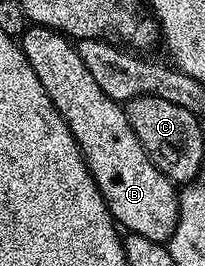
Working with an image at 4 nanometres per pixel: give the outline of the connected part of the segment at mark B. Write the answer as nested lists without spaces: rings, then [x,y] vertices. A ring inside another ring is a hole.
[[[31,25],[26,33],[21,35],[20,45],[28,64],[32,64],[32,72],[36,72],[40,84],[44,84],[44,92],[48,92],[56,112],[60,112],[60,116],[68,124],[82,158],[86,161],[86,167],[92,172],[115,223],[122,228],[130,226],[126,227],[129,233],[148,236],[148,240],[153,242],[169,243],[170,235],[176,232],[179,191],[170,179],[164,178],[154,163],[147,159],[144,148],[138,145],[136,132],[130,130],[128,116],[123,107],[114,103],[111,98],[106,98],[104,92],[98,90],[96,79],[90,75],[88,68],[82,66],[80,52],[75,43],[68,40],[66,35],[59,34],[57,30]]]

